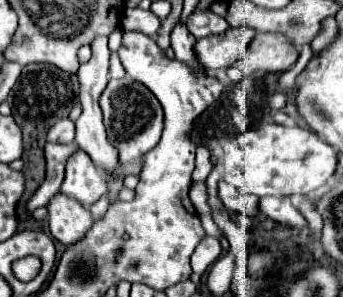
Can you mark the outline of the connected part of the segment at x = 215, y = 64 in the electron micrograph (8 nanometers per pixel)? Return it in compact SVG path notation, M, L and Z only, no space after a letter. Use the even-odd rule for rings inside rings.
M229 28L225 34L201 38L195 44L197 58L201 66L209 70L229 68L235 66L239 60L245 58L249 42L253 42L257 30L253 28Z

